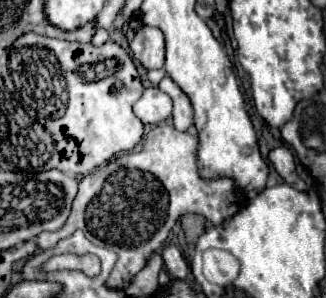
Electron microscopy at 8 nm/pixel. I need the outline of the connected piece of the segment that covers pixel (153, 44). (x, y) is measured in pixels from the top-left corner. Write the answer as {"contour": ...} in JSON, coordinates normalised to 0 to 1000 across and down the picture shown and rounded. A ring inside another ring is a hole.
{"contour":[[[436,91],[411,138],[399,144],[405,185],[436,211],[442,232],[497,232],[503,225],[503,117],[479,91]]]}

